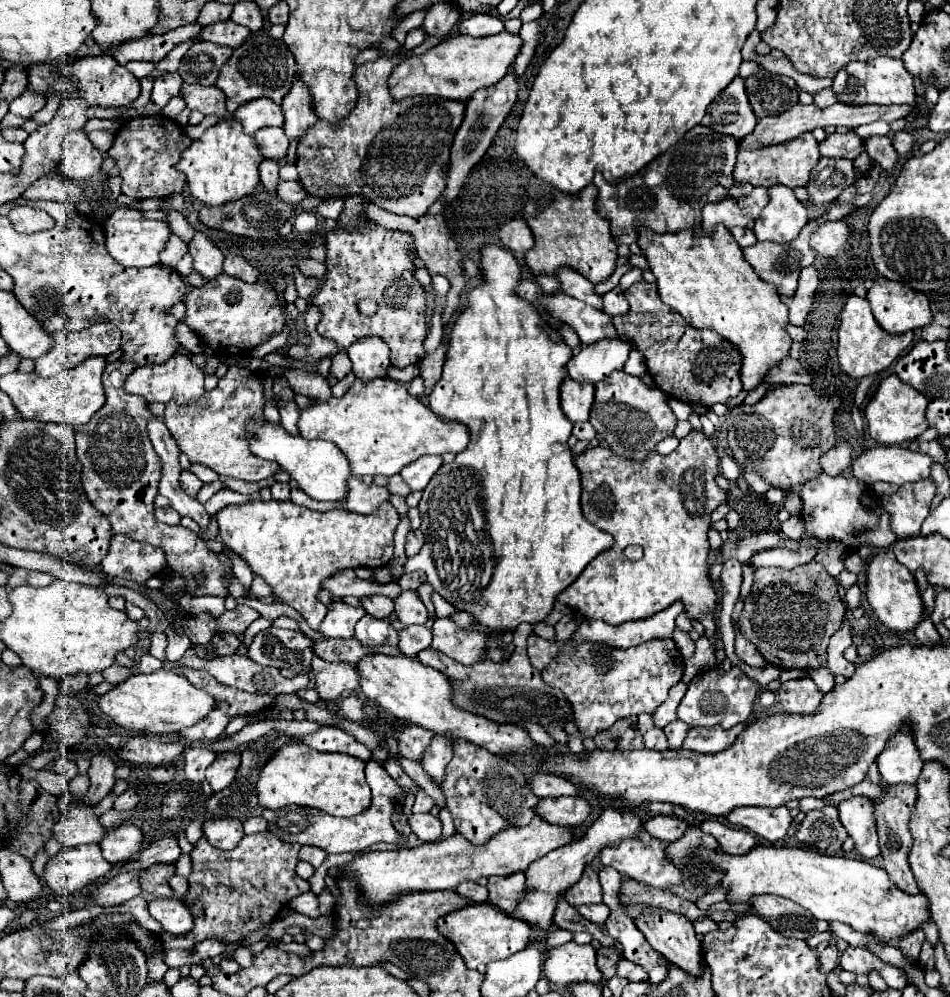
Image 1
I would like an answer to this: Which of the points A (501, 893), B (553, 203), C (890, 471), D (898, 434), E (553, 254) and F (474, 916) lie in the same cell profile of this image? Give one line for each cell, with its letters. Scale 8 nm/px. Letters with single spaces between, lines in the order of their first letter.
A
B E
C
D
F

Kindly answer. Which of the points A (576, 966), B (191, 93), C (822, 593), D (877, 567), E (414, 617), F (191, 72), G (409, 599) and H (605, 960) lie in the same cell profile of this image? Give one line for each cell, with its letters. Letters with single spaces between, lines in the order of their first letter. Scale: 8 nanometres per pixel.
A
B
C
D
E G
F
H

